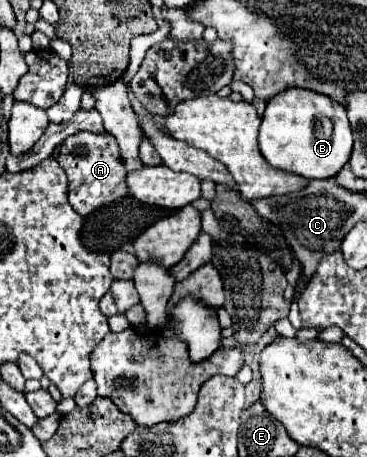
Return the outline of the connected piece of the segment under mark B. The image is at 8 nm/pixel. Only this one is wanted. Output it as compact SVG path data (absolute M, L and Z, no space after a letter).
M287 89L267 101L259 127L259 149L273 167L305 179L331 179L349 161L351 147L349 119L337 101L307 89Z

